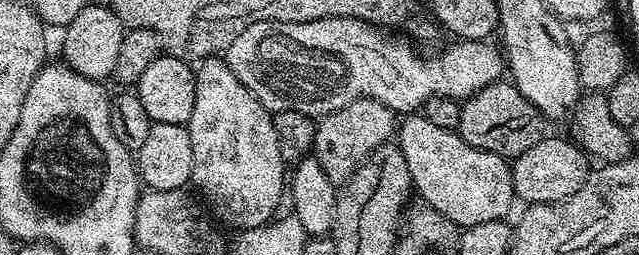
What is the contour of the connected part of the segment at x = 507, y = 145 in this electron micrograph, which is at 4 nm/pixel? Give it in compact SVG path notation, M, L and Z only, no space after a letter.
M500 80L481 88L462 103L461 120L457 132L465 141L473 144L473 148L481 148L485 152L493 152L500 154L502 158L514 160L521 156L521 152L529 152L529 148L533 148L533 144L537 144L543 139L545 136L543 125L545 125L543 113L510 81Z

